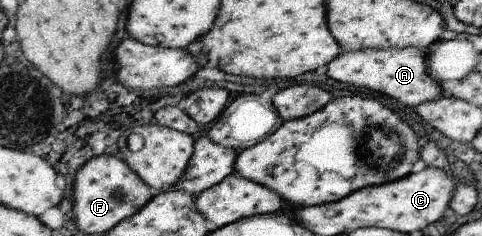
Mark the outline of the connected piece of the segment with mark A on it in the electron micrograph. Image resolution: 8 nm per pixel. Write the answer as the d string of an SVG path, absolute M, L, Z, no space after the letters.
M418 47L346 51L338 58L332 59L332 64L326 66L326 74L338 82L370 88L406 106L415 107L423 102L445 96L441 86L427 73L426 62L424 50Z

